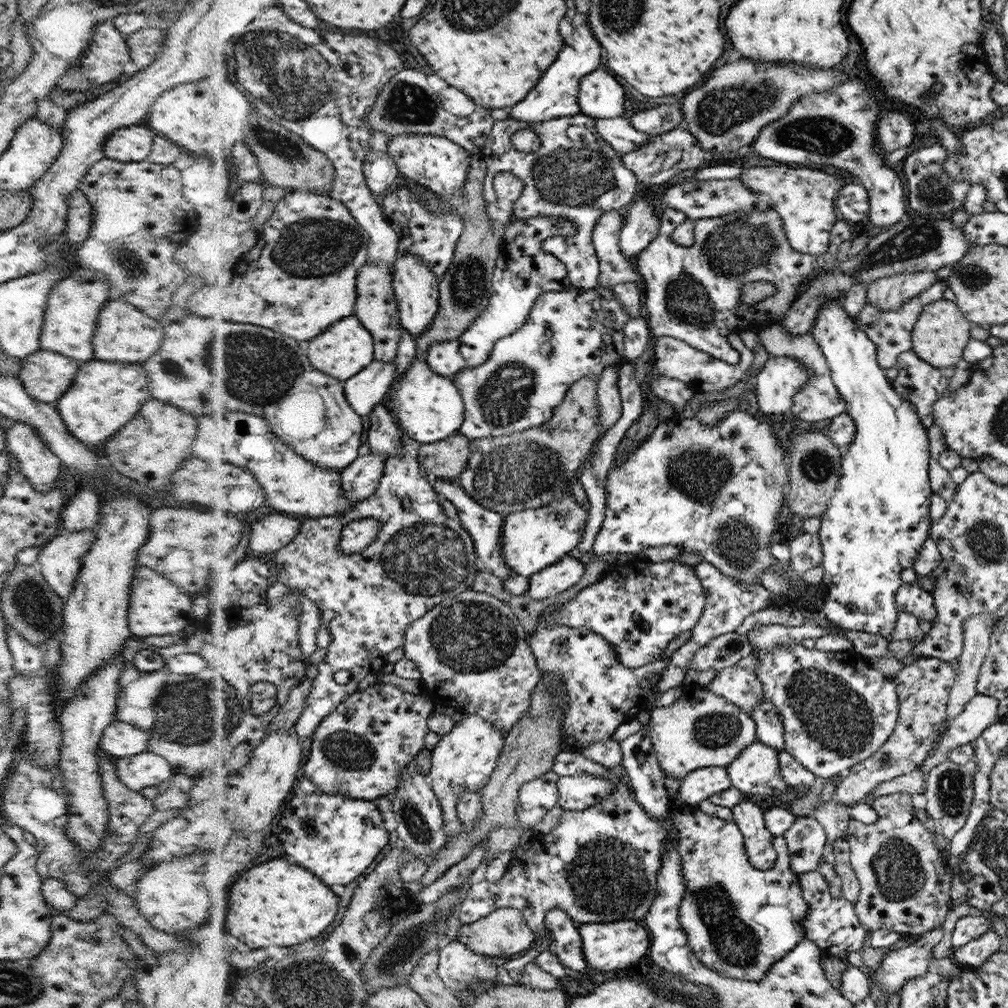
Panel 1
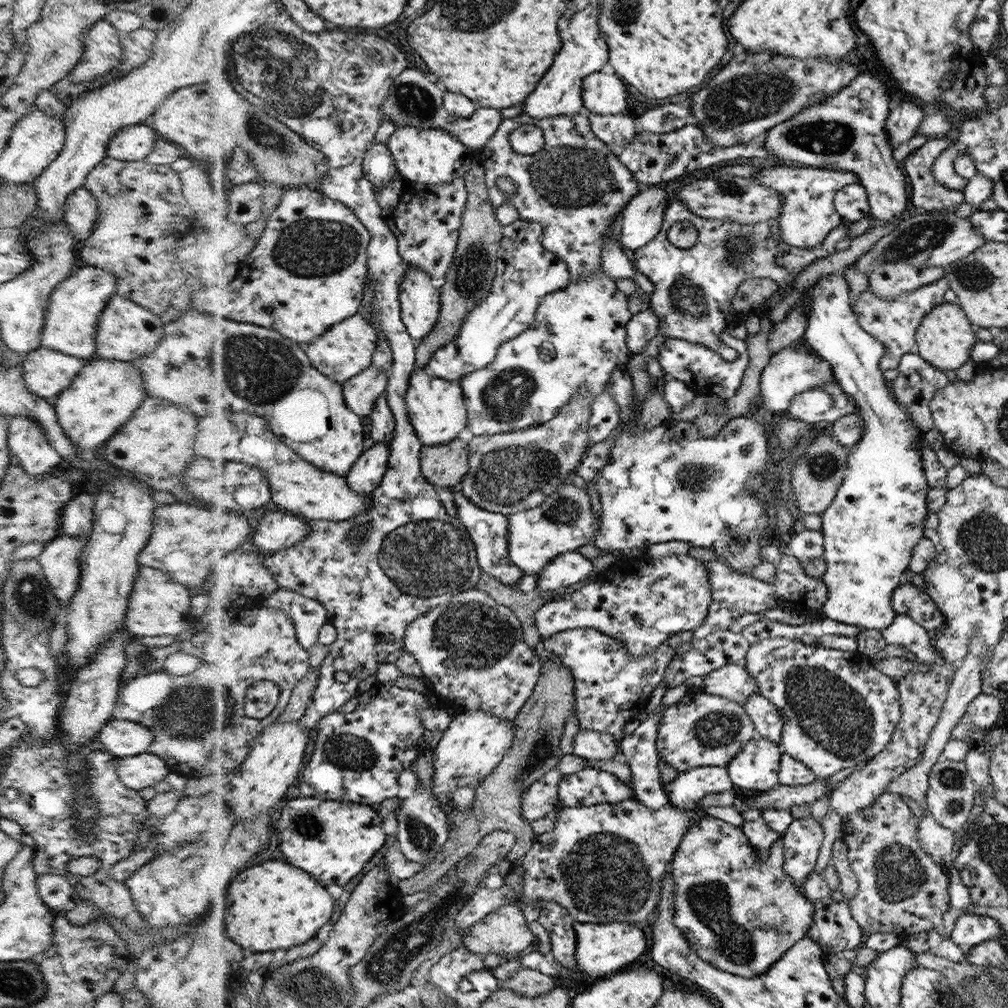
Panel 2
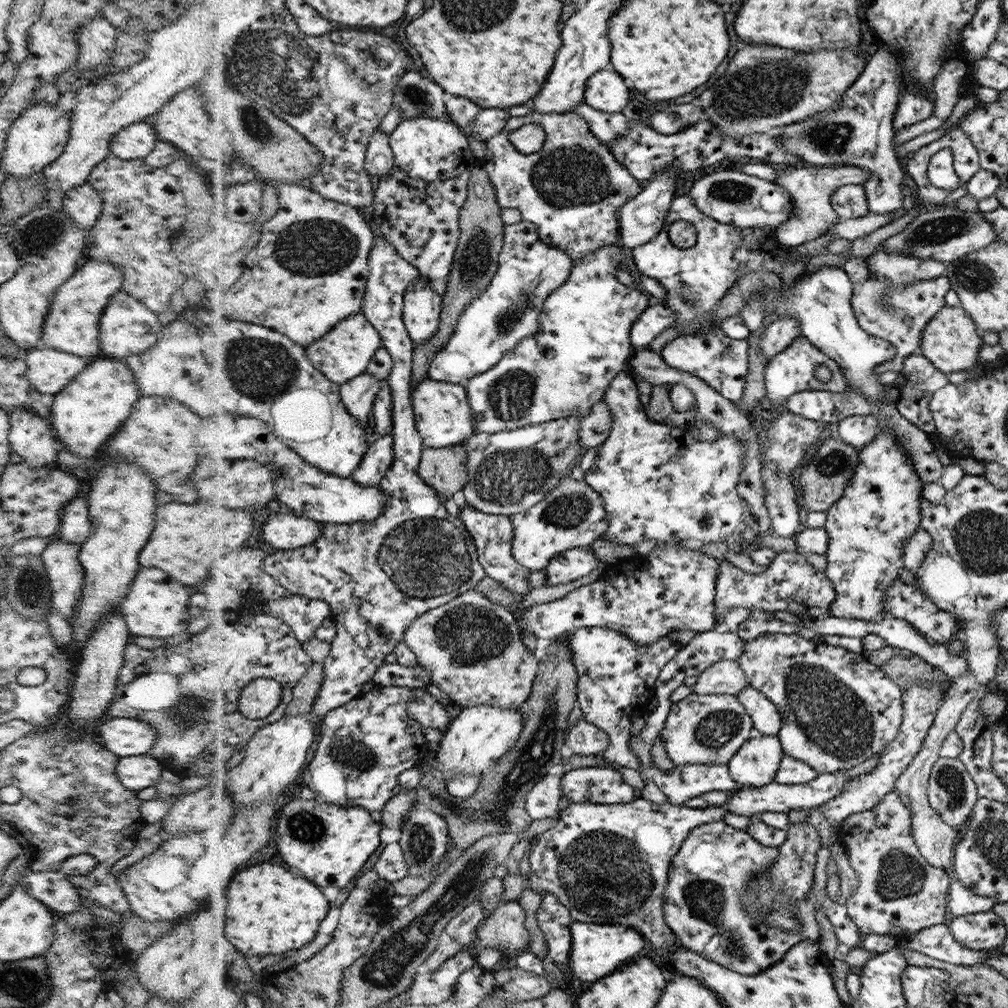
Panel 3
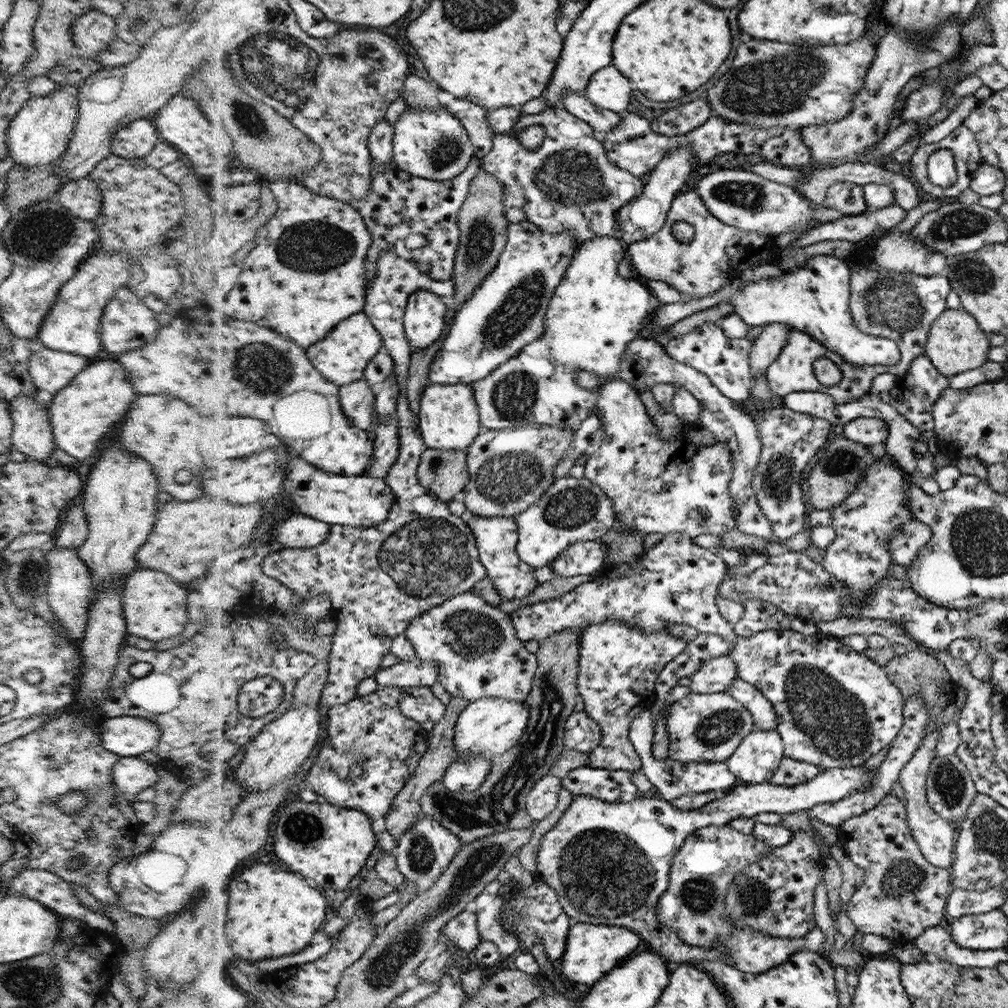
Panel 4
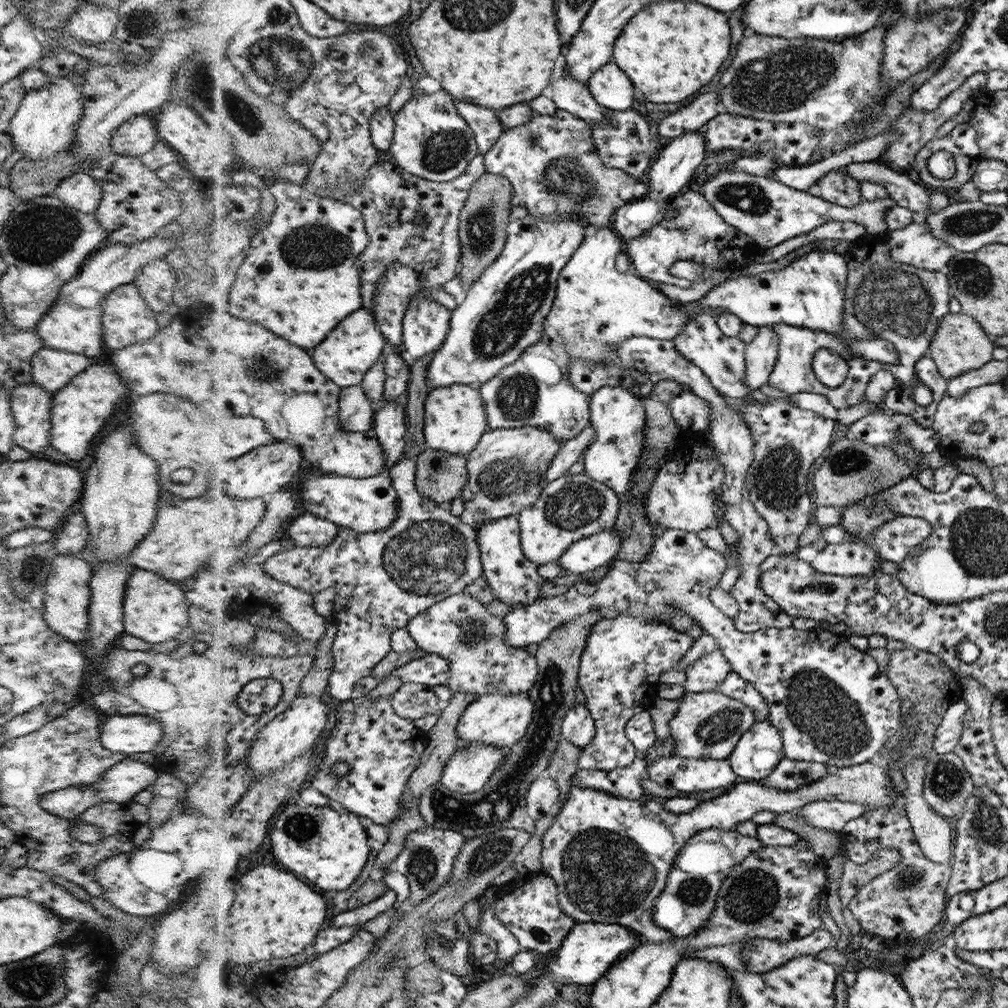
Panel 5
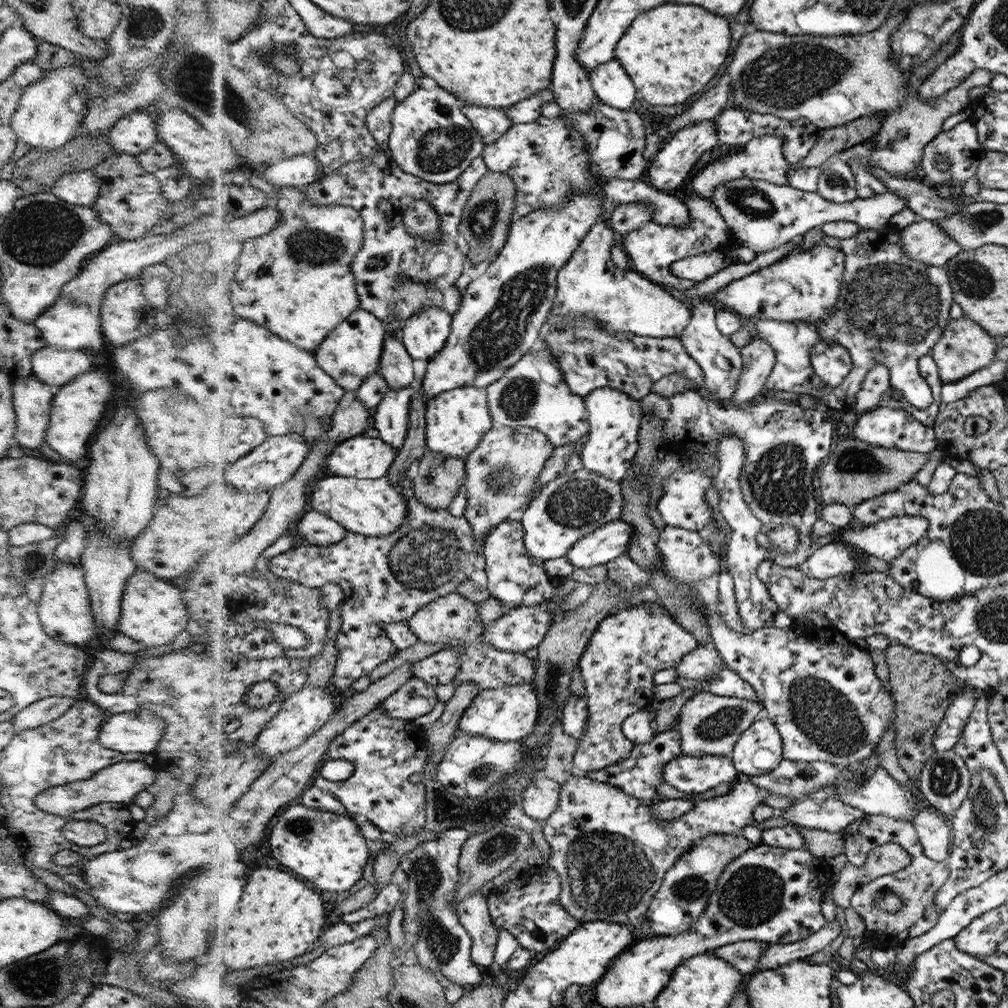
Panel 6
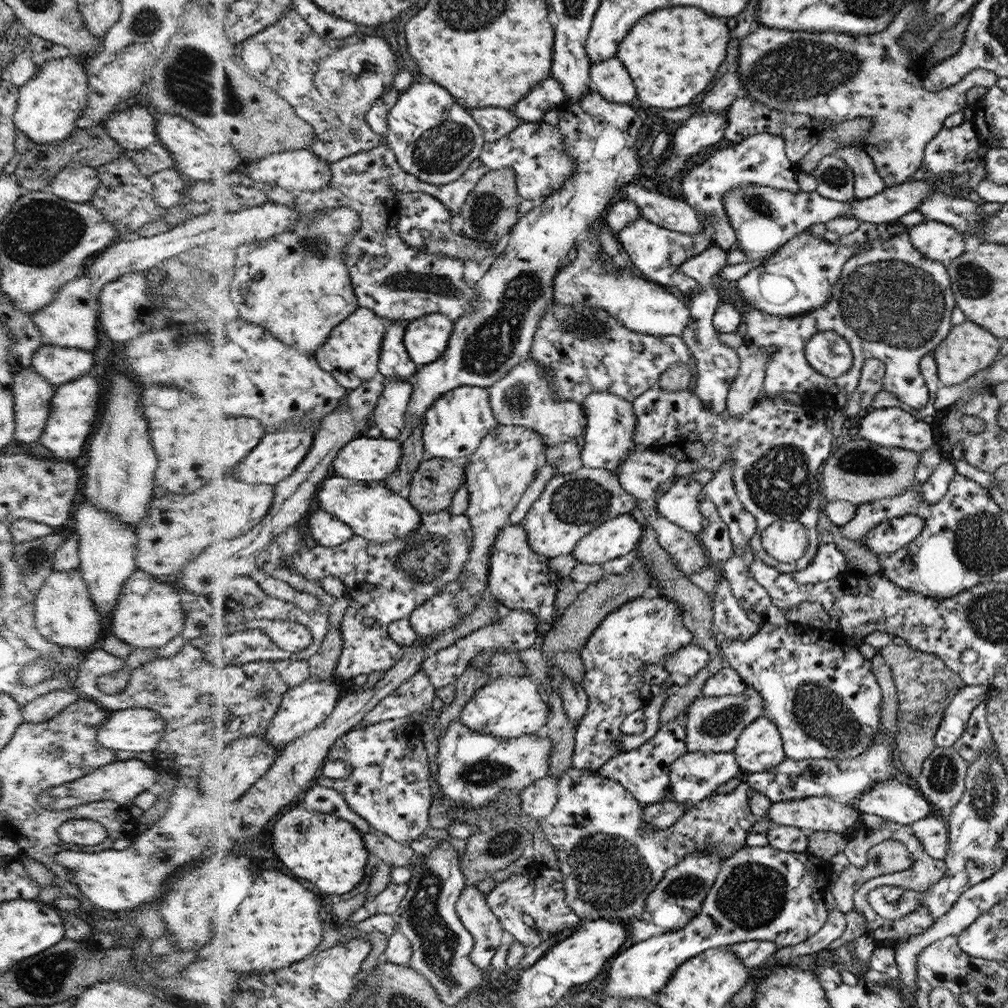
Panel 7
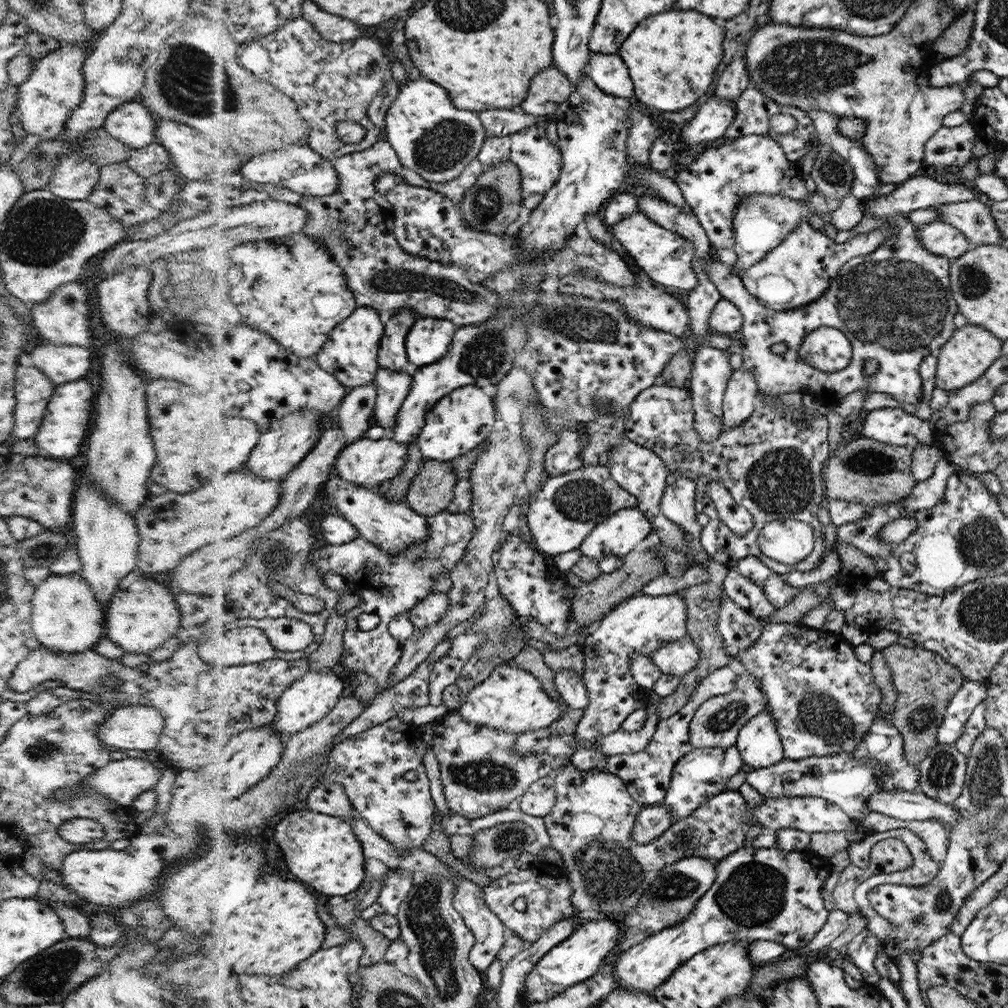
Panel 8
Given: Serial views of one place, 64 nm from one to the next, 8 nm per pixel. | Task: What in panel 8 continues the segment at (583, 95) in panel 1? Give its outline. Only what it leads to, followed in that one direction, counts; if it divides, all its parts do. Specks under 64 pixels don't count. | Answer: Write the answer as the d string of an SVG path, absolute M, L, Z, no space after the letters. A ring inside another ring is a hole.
M594 52L589 56L586 73L597 83L597 87L606 93L618 99L632 97L632 92L634 92L632 77L628 76L628 65L618 53Z

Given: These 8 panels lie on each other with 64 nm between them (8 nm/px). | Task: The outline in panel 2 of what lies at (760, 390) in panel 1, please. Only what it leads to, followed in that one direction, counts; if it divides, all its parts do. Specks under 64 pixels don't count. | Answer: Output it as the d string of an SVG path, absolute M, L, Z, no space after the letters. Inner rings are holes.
M807 345L800 347L790 346L770 357L769 364L762 372L760 378L760 396L766 410L786 414L793 396L800 395L801 392L810 391L812 388L824 386L824 384L837 384L837 376L828 362L820 357L812 348Z

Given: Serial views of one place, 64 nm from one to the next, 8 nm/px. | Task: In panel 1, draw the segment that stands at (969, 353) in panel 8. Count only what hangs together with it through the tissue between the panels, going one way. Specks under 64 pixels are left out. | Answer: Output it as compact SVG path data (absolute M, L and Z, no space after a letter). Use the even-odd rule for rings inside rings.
M942 299L934 302L925 308L919 322L913 330L913 350L914 354L940 370L954 368L965 356L966 347L969 346L970 328L972 322L968 321L964 314L958 309L955 302Z

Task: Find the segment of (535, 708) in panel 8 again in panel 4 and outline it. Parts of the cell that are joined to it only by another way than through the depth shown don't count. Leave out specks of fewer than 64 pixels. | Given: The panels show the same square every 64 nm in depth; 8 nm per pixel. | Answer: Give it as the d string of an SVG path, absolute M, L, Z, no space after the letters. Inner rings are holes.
M481 698L471 702L461 714L457 722L455 745L459 758L475 760L475 758L489 758L493 760L510 750L525 734L529 724L529 705L514 700L502 698Z

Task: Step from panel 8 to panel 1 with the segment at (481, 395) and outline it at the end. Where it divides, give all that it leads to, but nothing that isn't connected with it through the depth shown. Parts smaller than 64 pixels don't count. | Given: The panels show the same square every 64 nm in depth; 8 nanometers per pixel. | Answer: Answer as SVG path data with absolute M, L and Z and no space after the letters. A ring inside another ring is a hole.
M420 355L414 362L414 368L406 372L400 385L393 392L391 399L387 401L390 412L396 416L399 427L410 433L410 437L418 440L424 446L428 444L441 443L448 440L450 436L456 436L461 432L465 422L464 397L457 382L450 377L441 376L430 368L427 360Z

